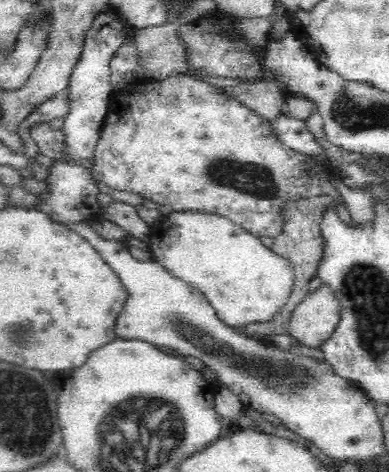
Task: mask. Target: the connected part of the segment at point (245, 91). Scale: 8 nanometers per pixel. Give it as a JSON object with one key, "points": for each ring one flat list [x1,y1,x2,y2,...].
{"points":[[265,78,255,82,241,81,238,86,233,87,231,90,222,88,219,88,219,90,253,109,268,122,275,122,281,114,287,112,281,87,277,85,277,81,271,79]]}

